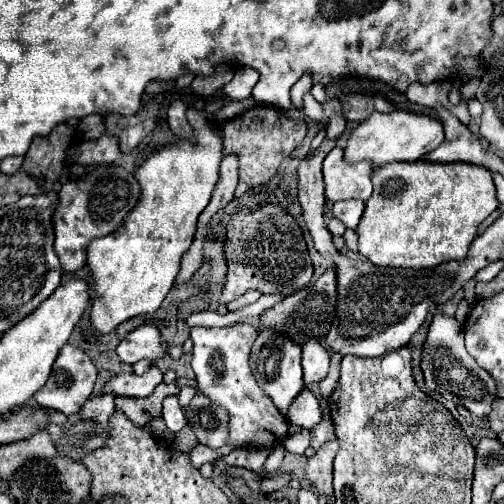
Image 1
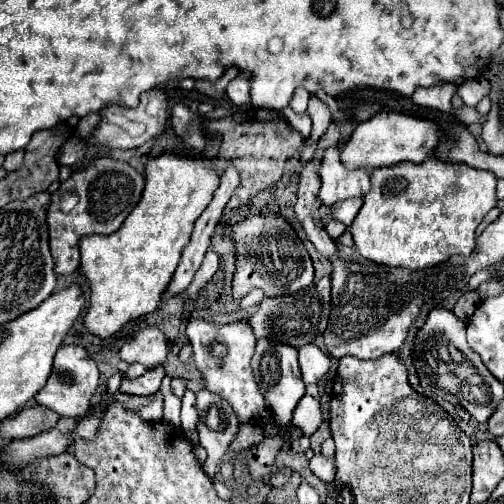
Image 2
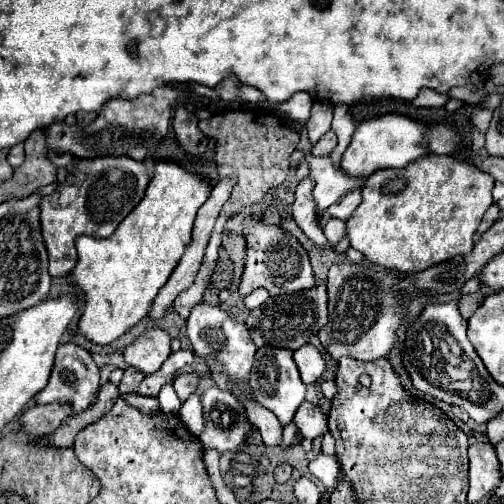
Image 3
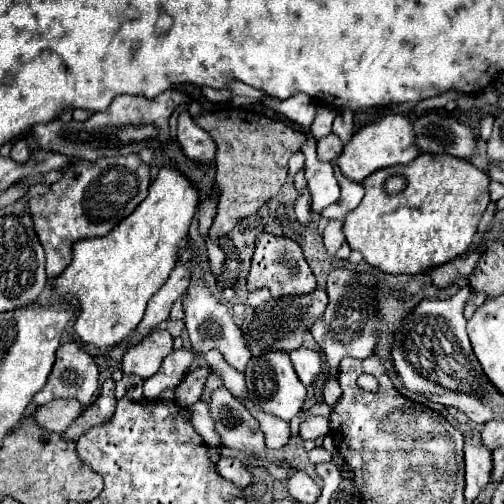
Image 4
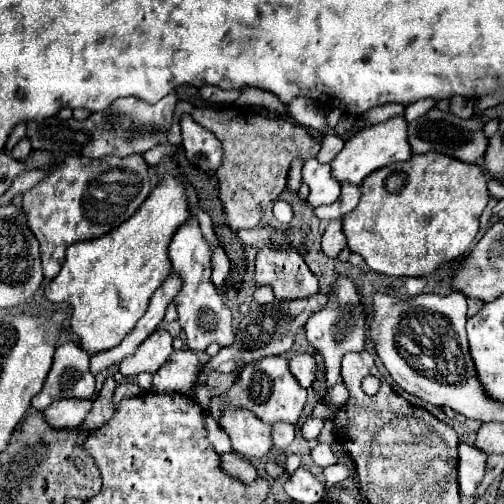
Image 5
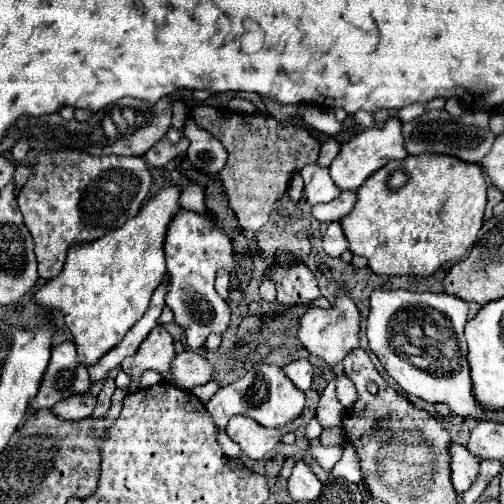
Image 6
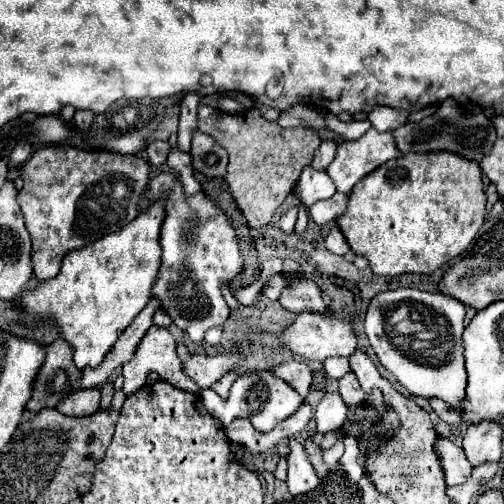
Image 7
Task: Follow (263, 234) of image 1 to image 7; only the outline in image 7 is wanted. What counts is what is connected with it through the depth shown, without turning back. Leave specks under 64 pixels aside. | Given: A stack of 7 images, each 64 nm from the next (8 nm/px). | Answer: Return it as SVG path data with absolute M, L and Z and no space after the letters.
M288 278L288 286L280 296L280 304L294 312L318 312L318 314L330 314L330 308L324 304L320 296L320 288L308 280L308 278Z

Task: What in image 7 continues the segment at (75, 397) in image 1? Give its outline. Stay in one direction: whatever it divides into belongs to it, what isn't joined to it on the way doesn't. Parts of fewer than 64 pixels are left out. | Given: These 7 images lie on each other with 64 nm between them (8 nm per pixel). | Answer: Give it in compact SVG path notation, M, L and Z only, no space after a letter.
M56 338L46 346L46 360L32 382L32 398L26 410L40 412L42 408L54 408L74 390L78 378L80 370L72 364L72 348L62 338Z

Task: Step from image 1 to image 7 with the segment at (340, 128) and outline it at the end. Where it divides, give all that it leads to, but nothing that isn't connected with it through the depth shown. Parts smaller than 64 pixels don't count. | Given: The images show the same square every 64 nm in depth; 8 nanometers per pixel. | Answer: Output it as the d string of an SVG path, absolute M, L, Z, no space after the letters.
M322 142L320 146L318 146L318 150L314 152L314 158L312 158L312 162L310 162L310 166L312 168L316 168L316 170L324 170L332 160L334 160L334 156L336 156L336 142Z

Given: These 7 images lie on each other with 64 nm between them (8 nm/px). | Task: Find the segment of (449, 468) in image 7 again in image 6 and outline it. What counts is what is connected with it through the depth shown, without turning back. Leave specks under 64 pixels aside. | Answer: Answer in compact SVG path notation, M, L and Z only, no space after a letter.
M448 444L448 452L450 452L450 470L452 470L452 486L456 492L466 492L472 482L478 476L478 468L480 468L480 460L476 460L466 446L462 444Z

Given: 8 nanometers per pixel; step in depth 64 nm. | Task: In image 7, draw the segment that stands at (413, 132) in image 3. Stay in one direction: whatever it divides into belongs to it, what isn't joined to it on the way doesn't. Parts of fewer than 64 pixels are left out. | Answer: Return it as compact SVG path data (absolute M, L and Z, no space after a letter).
M370 128L360 140L342 142L326 172L334 180L338 192L350 194L358 180L396 156L400 156L400 152L392 140L392 132L380 134L378 130Z

